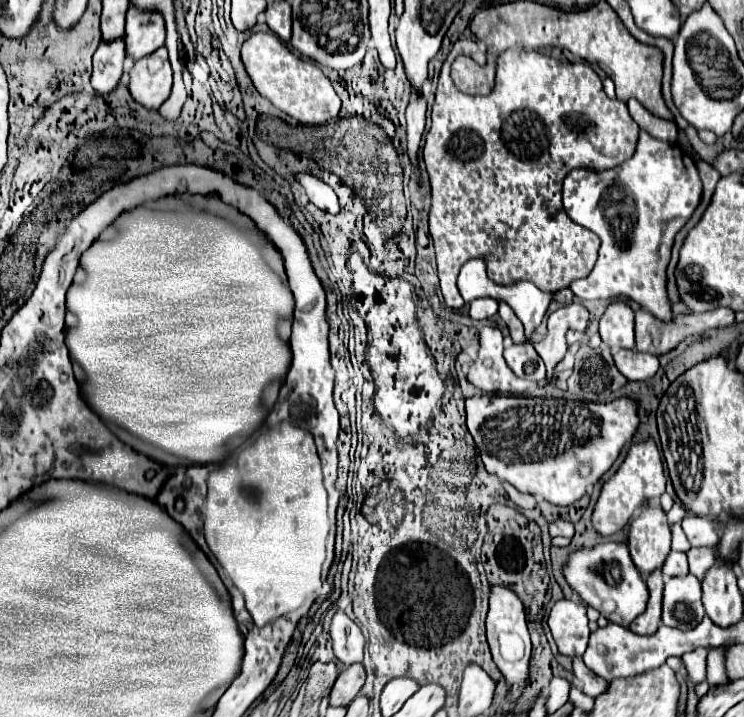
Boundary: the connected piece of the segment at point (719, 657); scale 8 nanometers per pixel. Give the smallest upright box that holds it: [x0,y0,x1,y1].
[708,646,726,684]

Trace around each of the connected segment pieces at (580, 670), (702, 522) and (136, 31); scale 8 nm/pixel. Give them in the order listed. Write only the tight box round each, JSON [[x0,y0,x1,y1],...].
[[572,658,608,698],[681,515,720,546],[126,6,166,60]]

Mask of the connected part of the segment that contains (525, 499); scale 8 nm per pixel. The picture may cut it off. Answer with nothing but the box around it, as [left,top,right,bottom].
[504,482,536,510]

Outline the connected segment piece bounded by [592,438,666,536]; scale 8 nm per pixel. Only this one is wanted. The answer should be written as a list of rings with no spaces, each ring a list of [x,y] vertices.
[[[646,438],[642,442],[636,442],[630,446],[626,460],[620,464],[616,474],[604,482],[600,490],[600,498],[596,502],[596,508],[592,512],[592,526],[600,536],[612,536],[626,528],[628,520],[638,514],[640,506],[648,498],[660,498],[666,490],[666,476],[664,476],[664,464],[662,464],[662,452],[656,446],[654,438]]]

